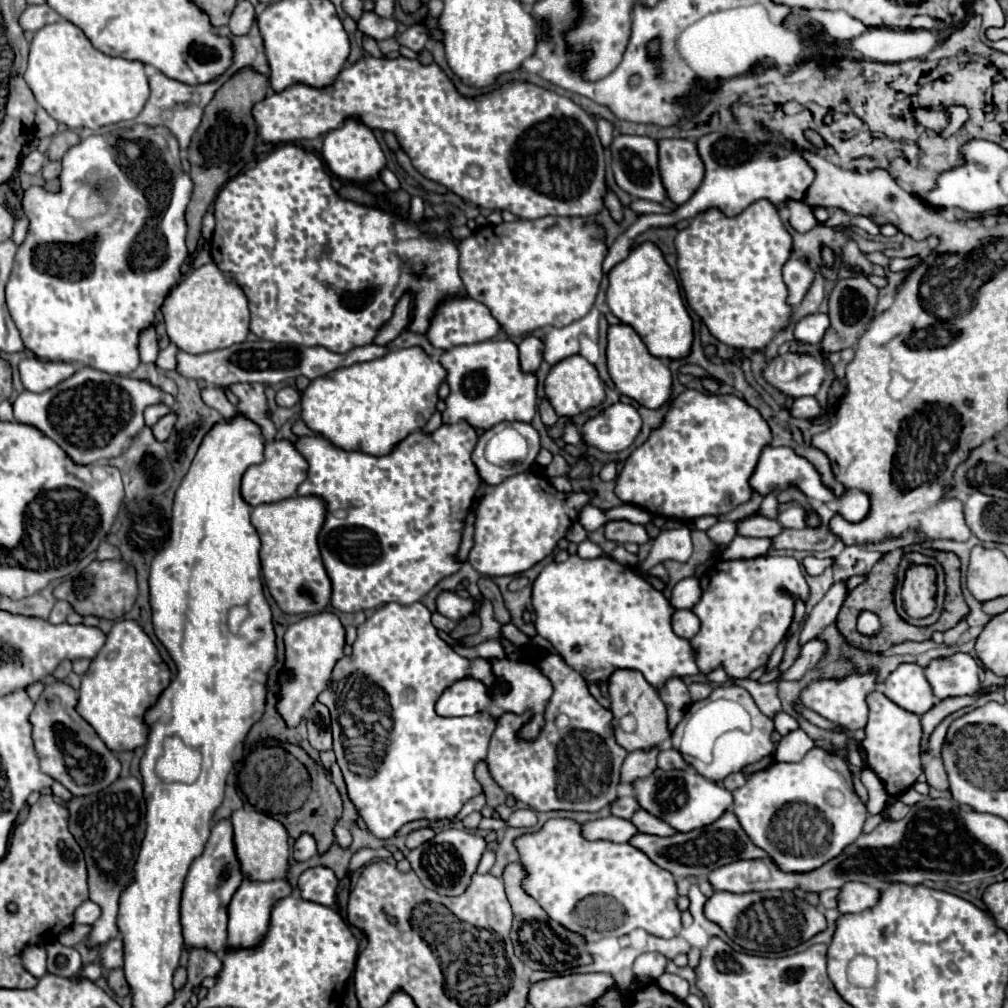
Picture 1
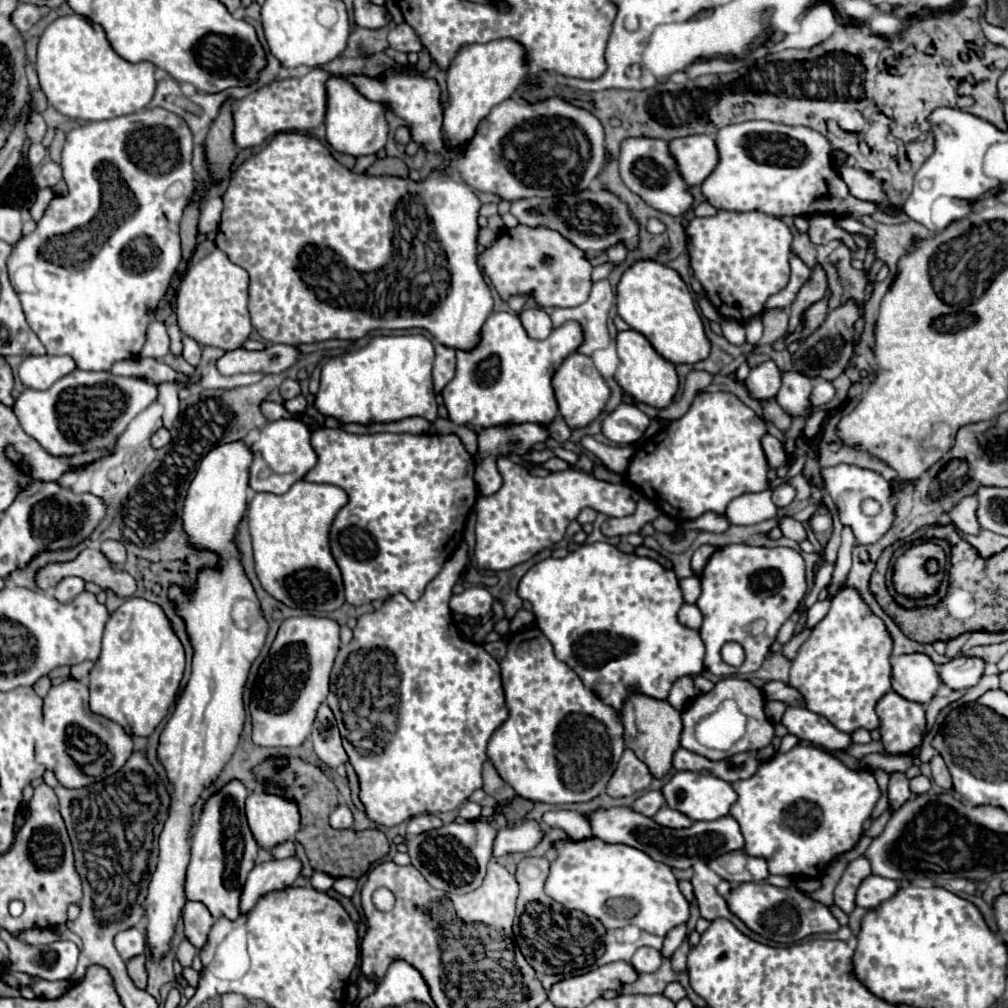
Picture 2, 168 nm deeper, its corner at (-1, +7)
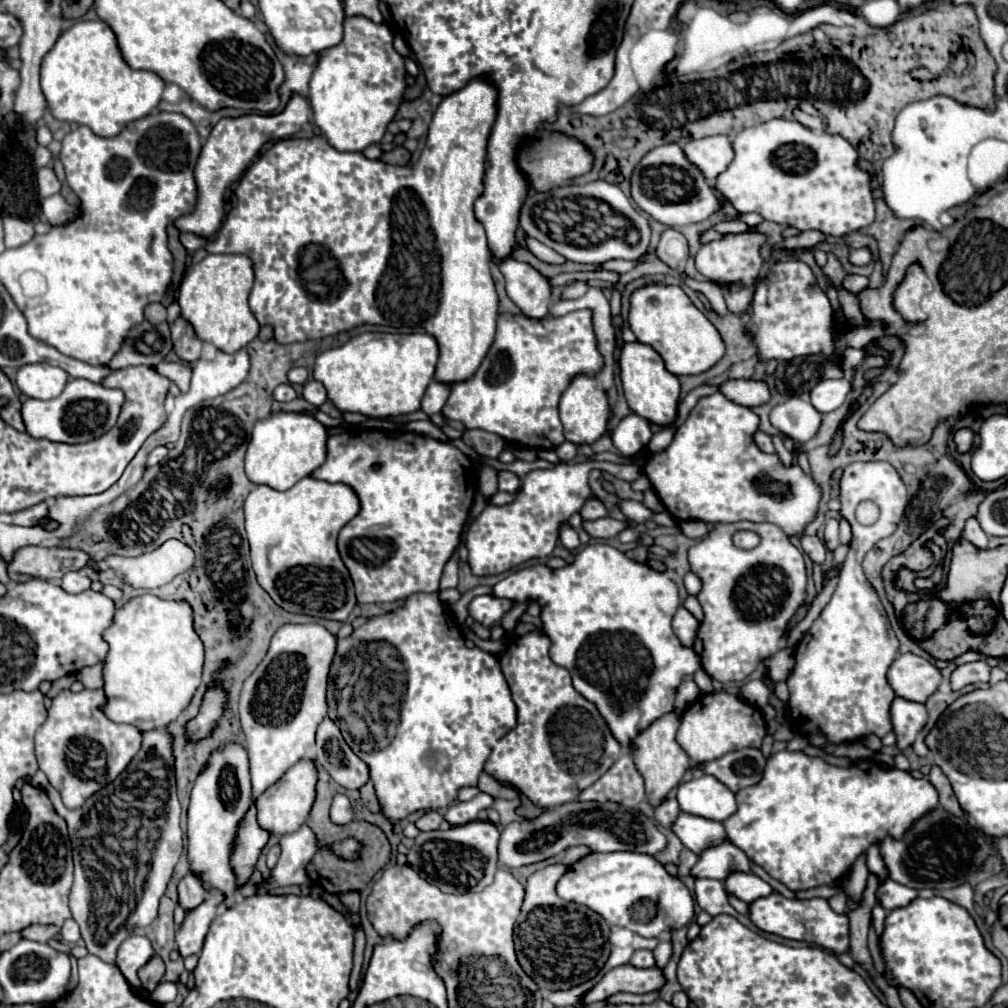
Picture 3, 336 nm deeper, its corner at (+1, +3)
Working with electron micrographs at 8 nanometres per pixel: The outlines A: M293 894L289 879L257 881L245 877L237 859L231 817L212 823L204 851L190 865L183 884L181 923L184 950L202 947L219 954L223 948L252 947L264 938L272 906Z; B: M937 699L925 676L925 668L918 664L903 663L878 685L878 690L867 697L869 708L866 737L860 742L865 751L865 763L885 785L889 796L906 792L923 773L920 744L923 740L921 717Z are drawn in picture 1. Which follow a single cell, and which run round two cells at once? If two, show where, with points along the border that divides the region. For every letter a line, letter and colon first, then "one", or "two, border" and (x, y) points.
A: two, border (245, 877), (227, 906), (226, 943), (228, 945)
B: two, border (878, 690), (901, 707), (920, 717)

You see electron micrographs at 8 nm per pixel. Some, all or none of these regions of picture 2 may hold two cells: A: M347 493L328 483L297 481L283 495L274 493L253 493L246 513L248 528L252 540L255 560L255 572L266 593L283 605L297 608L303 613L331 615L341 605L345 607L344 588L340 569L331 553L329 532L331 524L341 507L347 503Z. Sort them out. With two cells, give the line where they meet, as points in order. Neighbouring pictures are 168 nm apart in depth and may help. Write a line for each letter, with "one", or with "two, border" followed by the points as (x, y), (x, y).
A: one

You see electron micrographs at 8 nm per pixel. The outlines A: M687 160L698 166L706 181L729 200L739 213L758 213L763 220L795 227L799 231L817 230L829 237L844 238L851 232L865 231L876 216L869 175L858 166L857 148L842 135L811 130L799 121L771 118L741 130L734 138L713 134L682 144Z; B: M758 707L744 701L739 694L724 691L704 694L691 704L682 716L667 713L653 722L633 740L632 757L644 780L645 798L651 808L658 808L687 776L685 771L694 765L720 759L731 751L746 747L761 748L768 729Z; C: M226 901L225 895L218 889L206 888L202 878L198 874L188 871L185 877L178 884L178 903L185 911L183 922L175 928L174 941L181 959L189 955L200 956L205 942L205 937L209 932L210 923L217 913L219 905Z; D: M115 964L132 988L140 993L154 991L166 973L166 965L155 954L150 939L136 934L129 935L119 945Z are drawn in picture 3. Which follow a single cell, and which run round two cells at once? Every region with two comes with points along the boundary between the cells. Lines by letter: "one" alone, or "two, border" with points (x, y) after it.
A: two, border (732, 138), (732, 159), (714, 183)
B: two, border (680, 716), (675, 740), (693, 765)
C: two, border (206, 888), (206, 893), (202, 900), (185, 912)
D: two, border (155, 955), (137, 972), (140, 983), (146, 992)

